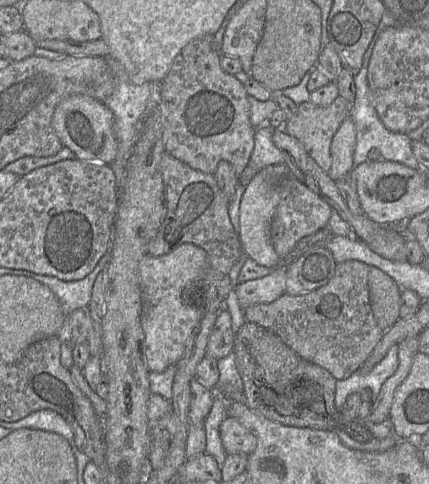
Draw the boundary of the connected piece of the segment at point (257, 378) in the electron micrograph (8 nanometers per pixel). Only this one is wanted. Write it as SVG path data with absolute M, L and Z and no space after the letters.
M246 321L235 333L236 365L244 384L245 403L267 419L287 426L340 428L360 442L375 436L359 420L348 421L335 406L337 379L325 368L300 357L273 332Z

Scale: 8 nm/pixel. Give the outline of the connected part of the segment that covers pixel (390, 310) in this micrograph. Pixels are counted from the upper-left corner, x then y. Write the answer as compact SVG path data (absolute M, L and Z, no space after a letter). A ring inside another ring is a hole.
M375 266L369 268L368 288L374 319L385 332L400 319L402 289L392 277Z

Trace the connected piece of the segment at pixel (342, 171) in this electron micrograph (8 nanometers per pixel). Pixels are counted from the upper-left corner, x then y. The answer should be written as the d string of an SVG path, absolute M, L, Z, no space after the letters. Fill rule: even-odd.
M349 115L335 133L330 147L331 168L329 176L333 180L349 174L354 167L354 151L356 148L356 127Z

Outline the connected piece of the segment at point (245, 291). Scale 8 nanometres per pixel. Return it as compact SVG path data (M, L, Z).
M279 265L262 278L240 283L235 287L242 309L258 304L271 303L285 293L286 267Z

